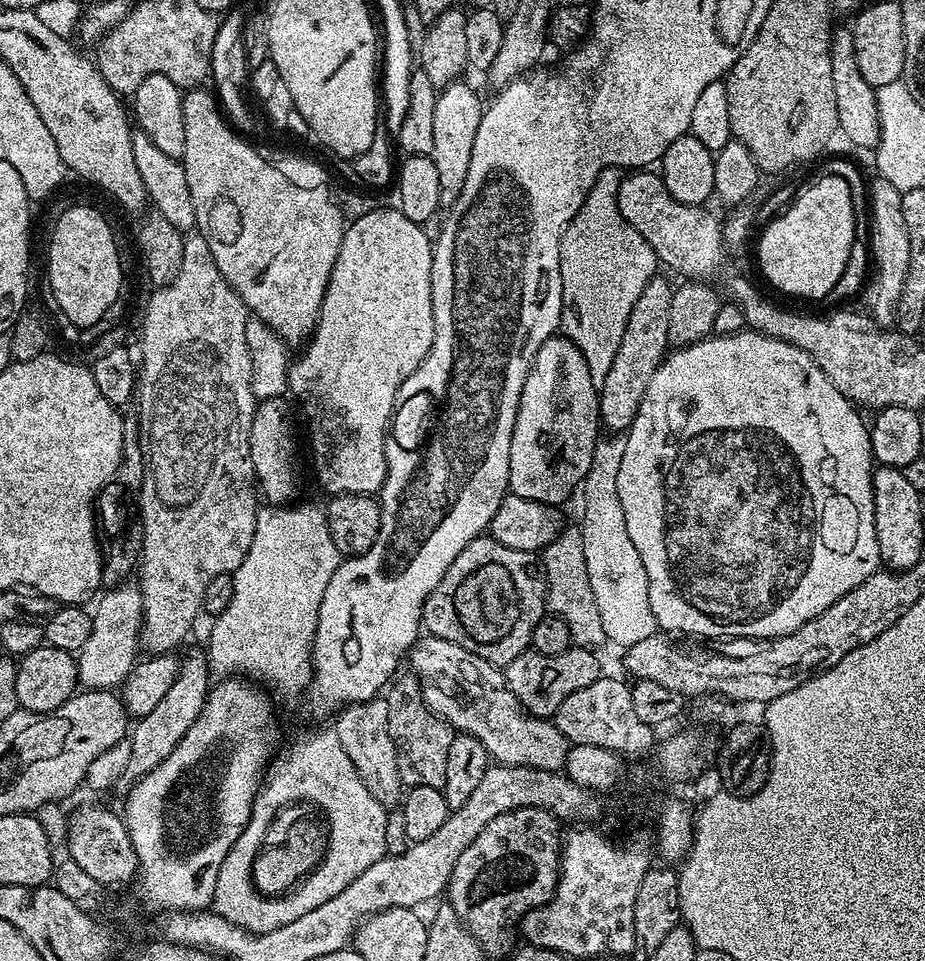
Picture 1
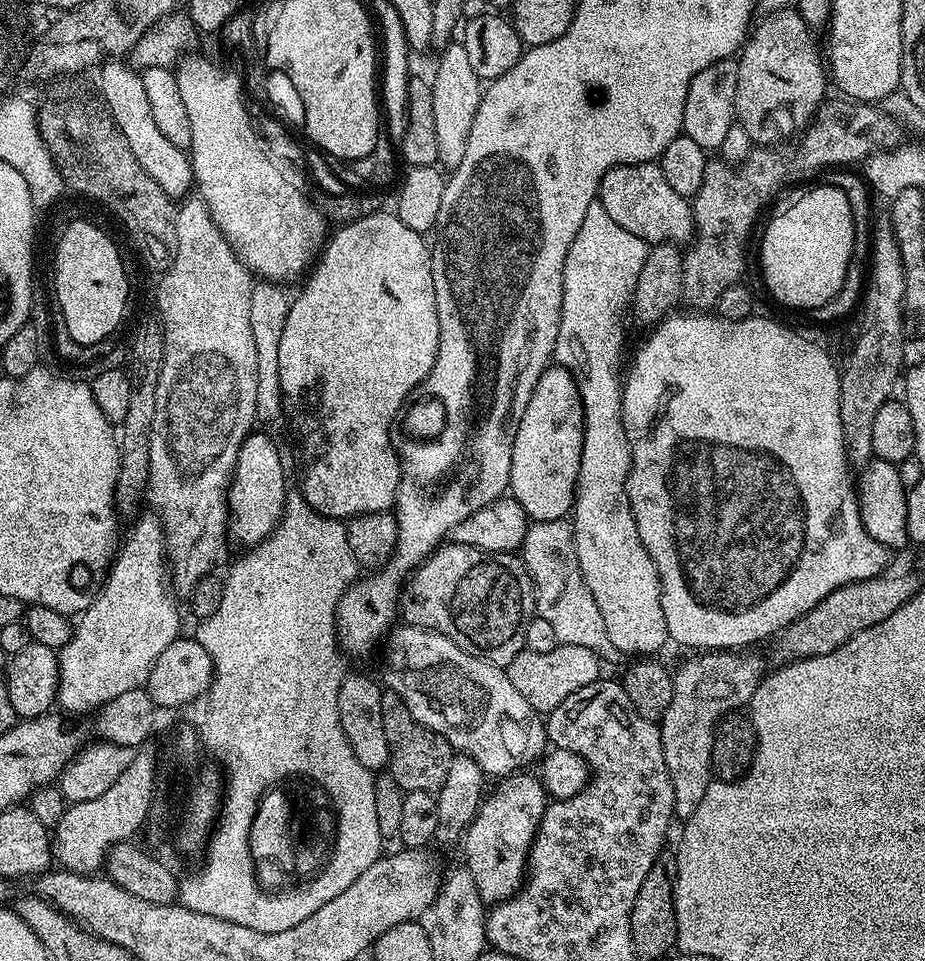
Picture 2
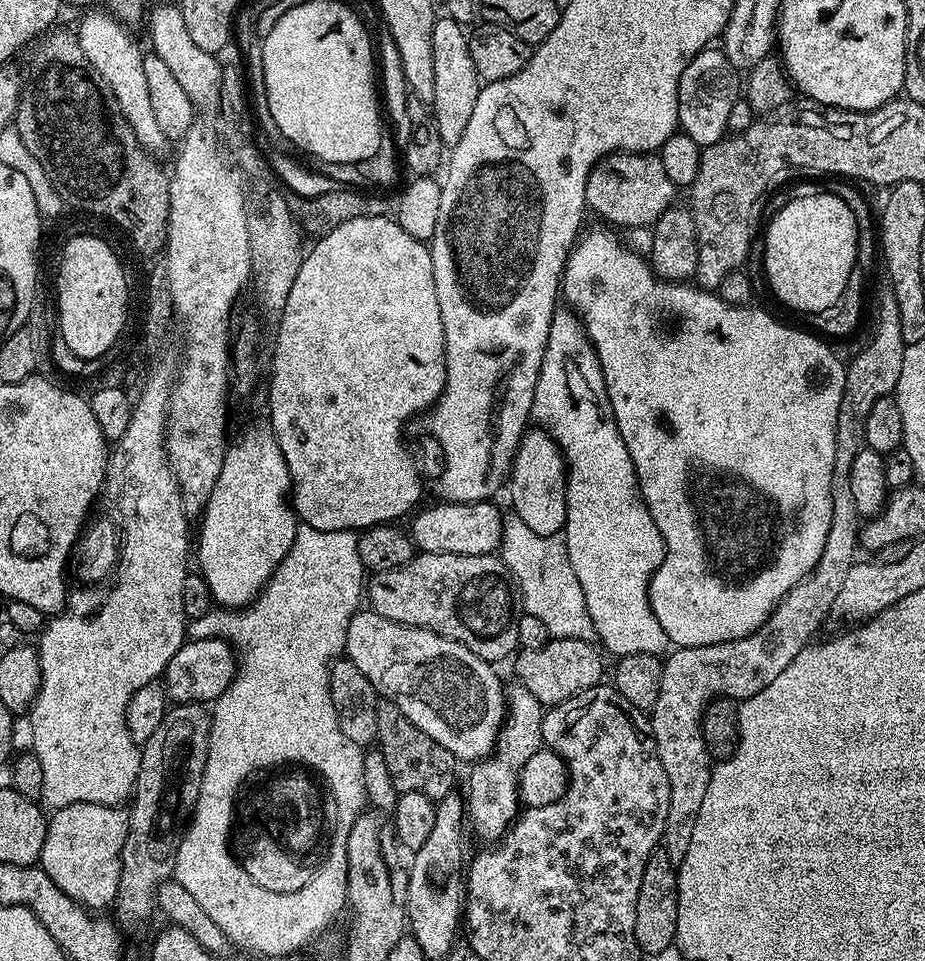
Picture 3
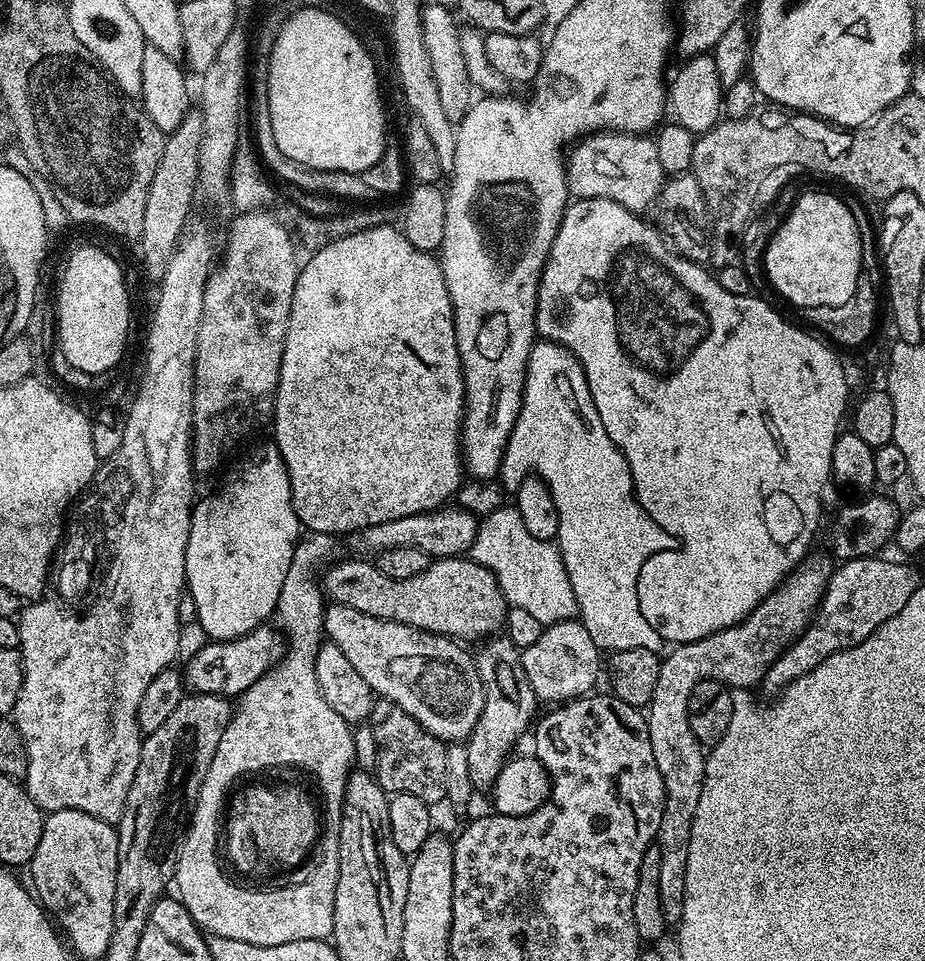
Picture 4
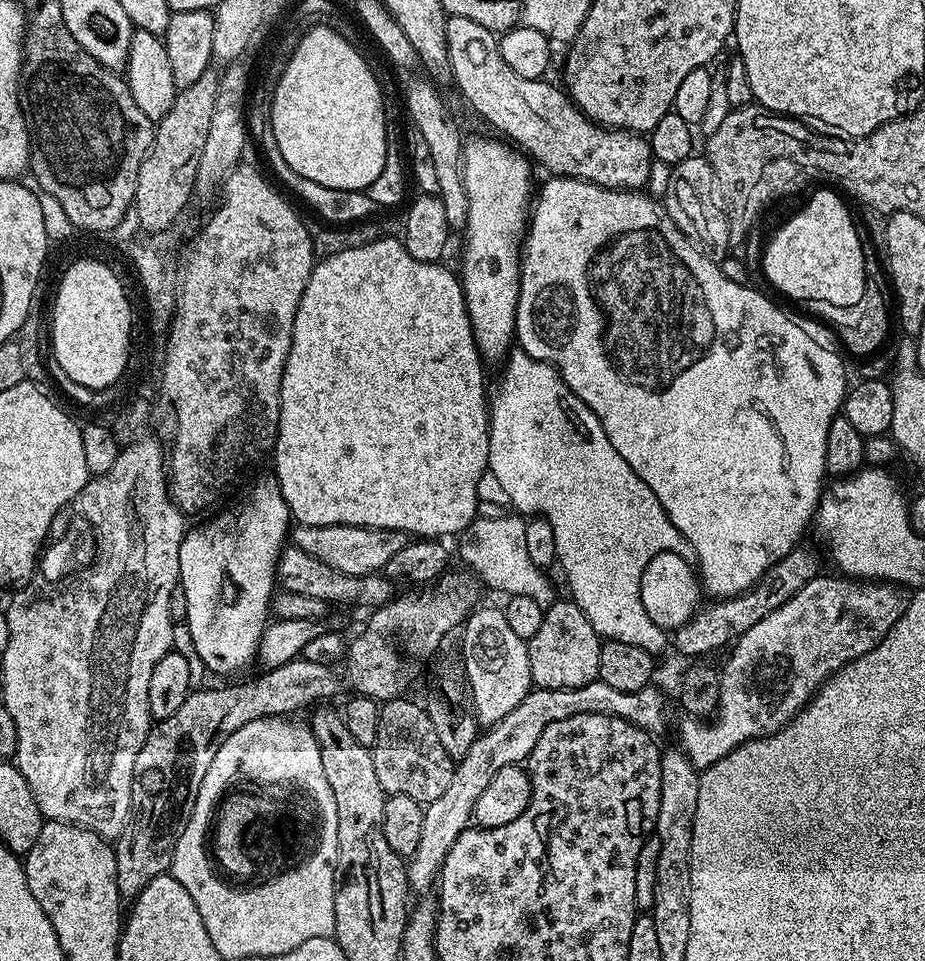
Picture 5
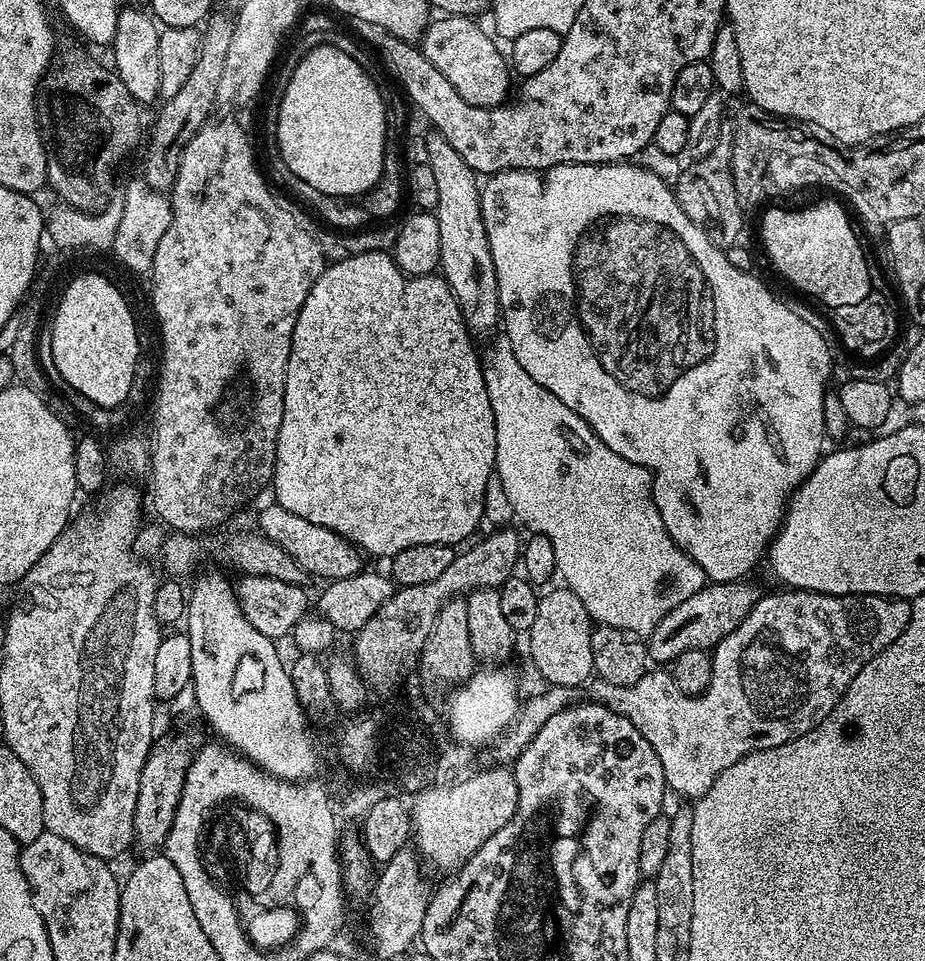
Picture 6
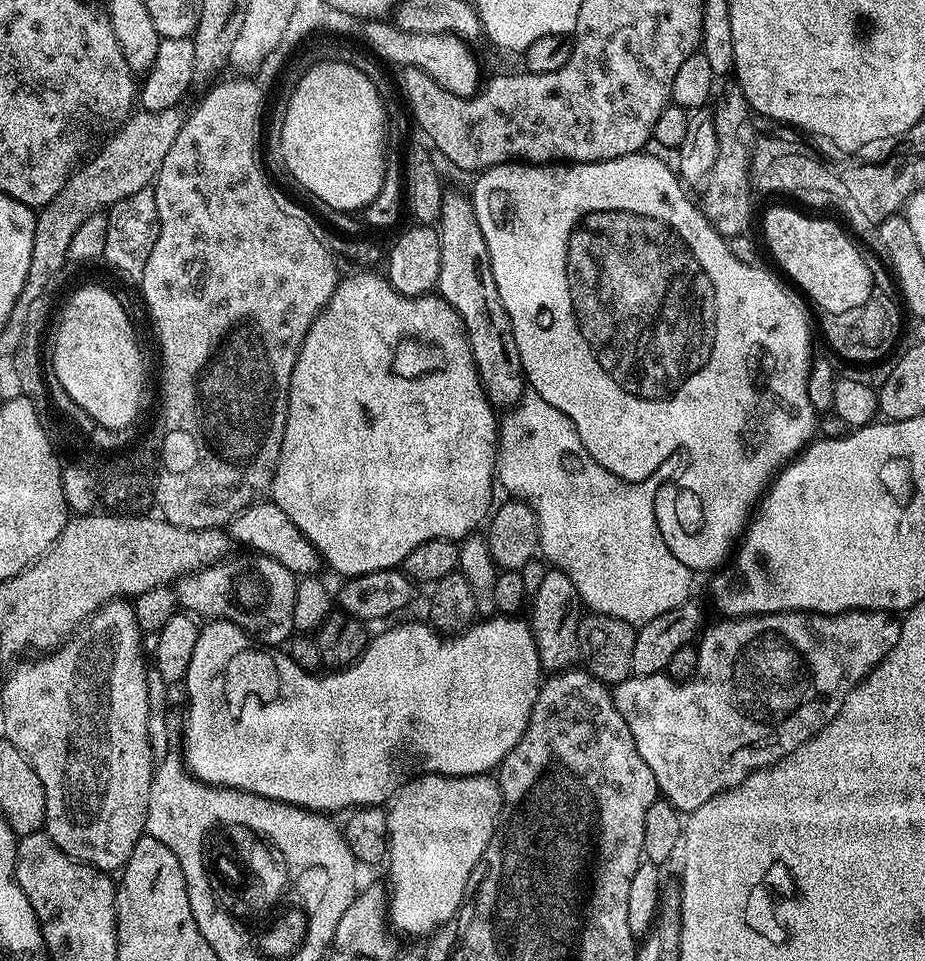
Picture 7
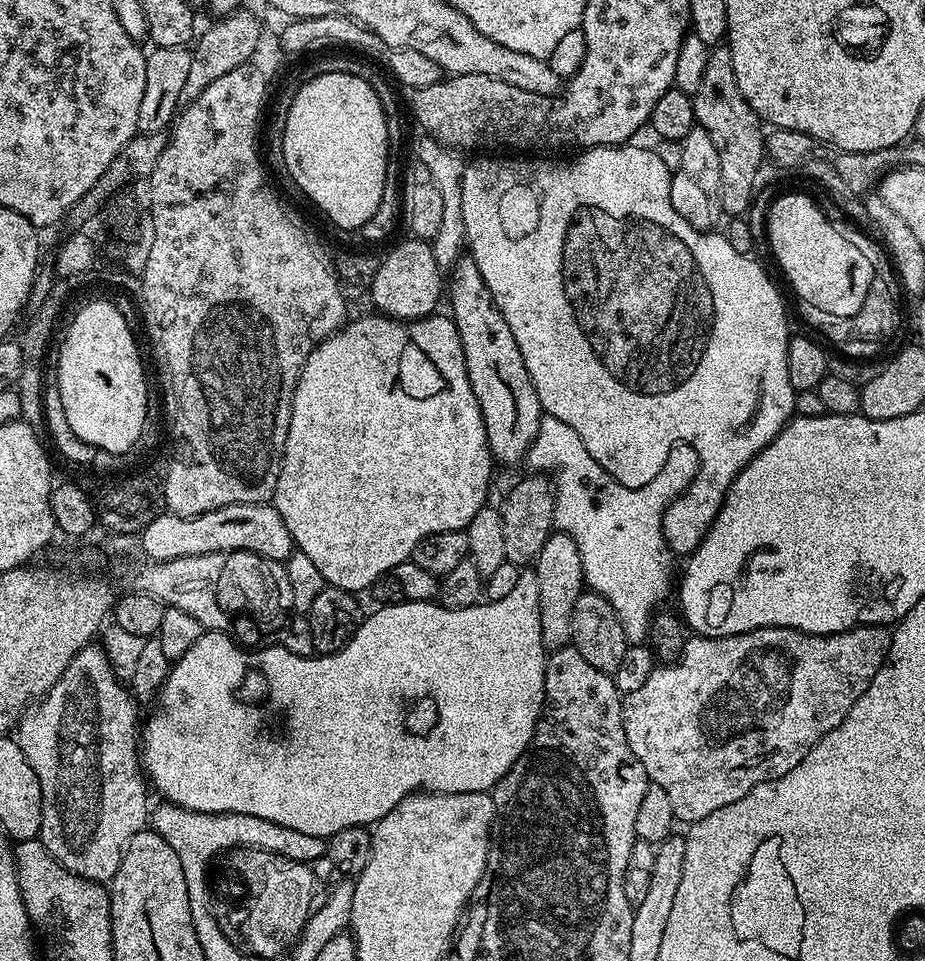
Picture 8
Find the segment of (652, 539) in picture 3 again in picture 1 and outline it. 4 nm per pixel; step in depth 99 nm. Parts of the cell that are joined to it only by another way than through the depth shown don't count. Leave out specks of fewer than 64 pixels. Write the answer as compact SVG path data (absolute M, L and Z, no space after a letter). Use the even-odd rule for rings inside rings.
M606 168L597 176L594 186L582 202L574 218L566 226L560 243L560 269L562 270L562 314L560 322L563 335L582 350L586 366L590 366L590 378L600 385L614 363L614 354L618 354L618 345L622 343L622 334L626 334L626 318L634 310L634 302L642 294L649 280L658 272L658 261L650 242L622 218L618 210L618 186L621 173L614 168ZM601 438L596 441L594 458L582 485L584 524L582 523L580 533L582 542L585 543L590 587L598 604L606 641L627 646L657 635L658 629L654 610L650 610L646 566L642 566L642 558L638 550L634 550L634 542L630 542L626 517L622 514L622 502L618 502L618 470L622 463L622 454L626 454L626 442L623 438L608 439L612 440Z

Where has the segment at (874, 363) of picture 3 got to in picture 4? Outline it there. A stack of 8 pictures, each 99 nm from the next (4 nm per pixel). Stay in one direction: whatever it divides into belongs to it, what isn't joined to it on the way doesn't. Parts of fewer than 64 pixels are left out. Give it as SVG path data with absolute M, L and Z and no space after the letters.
M811 555L805 559L805 562L787 577L783 584L769 594L759 605L752 611L751 614L742 621L741 624L730 626L726 630L718 630L714 634L710 634L701 640L695 640L689 644L682 644L671 649L672 653L667 657L666 655L661 659L660 669L658 670L658 686L654 686L654 698L648 703L646 709L646 719L648 722L648 729L650 730L650 747L654 750L654 762L658 762L658 770L662 774L662 782L664 783L664 809L662 810L662 822L660 829L656 835L654 843L660 848L662 854L662 862L658 866L658 895L662 898L662 914L664 915L664 923L668 926L679 925L682 918L682 902L686 898L686 854L690 854L690 826L694 826L694 810L698 810L698 797L702 795L702 782L704 781L704 758L706 755L705 749L694 738L694 734L690 730L690 722L688 721L688 699L694 690L694 686L698 686L698 682L703 680L716 680L719 684L727 684L729 689L732 690L752 690L763 681L764 676L768 672L768 668L779 658L781 652L789 646L800 636L801 633L810 625L812 617L815 615L816 608L819 607L820 599L824 596L824 591L827 588L828 577L830 575L830 567L828 568L827 562L820 556Z

